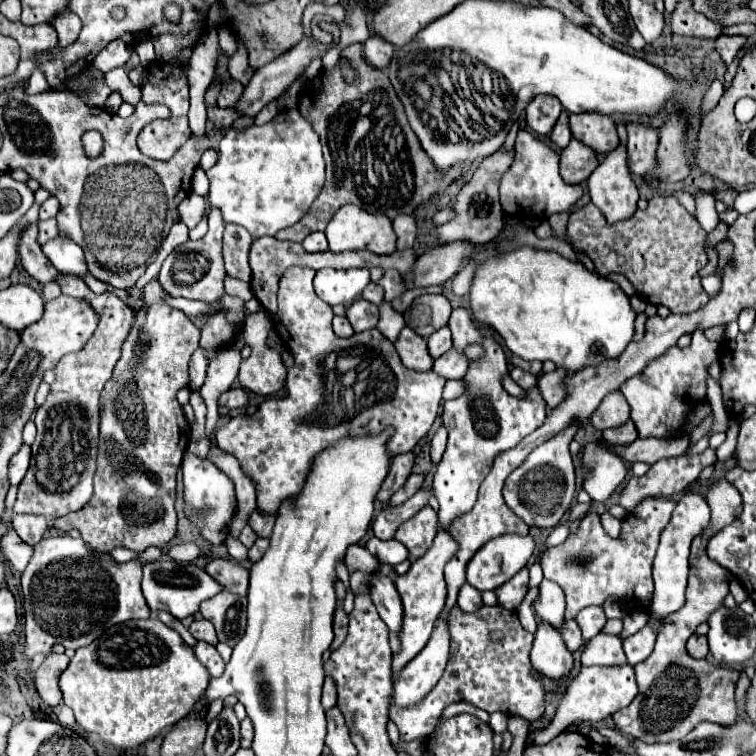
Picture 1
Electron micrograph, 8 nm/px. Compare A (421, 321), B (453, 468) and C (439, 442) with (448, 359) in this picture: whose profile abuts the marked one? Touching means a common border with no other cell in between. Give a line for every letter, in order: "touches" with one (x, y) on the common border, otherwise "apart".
A: apart
B: touches (467, 370)
C: apart

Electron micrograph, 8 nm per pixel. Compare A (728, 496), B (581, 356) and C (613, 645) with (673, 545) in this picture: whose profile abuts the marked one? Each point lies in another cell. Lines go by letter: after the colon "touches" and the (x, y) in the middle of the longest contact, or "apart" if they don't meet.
A: touches (709, 509)
B: apart
C: apart

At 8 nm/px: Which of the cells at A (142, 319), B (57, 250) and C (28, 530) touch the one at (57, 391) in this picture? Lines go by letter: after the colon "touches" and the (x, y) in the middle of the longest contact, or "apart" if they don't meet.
A: touches (99, 424)
B: touches (71, 275)
C: touches (33, 514)

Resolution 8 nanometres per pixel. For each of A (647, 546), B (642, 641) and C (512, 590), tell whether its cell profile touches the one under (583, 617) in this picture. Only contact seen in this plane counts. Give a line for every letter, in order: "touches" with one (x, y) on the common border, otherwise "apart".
A: touches (586, 607)
B: apart
C: apart

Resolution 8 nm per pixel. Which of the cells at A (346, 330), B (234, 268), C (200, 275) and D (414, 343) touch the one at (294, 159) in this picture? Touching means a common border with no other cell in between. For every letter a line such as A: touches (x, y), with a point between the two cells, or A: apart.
A: apart
B: touches (242, 226)
C: touches (220, 213)
D: apart

